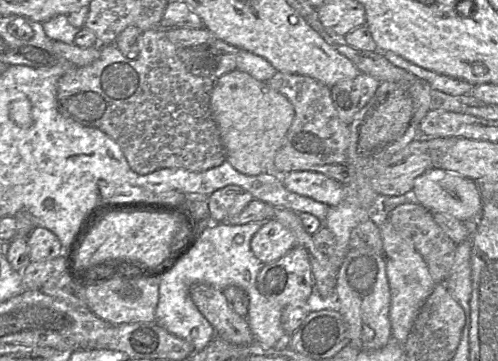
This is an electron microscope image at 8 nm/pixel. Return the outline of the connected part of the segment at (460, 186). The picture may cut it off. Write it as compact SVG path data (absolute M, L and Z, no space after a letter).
M432 168L416 178L413 185L413 199L430 212L450 215L460 222L475 221L480 218L482 200L476 181L458 174Z

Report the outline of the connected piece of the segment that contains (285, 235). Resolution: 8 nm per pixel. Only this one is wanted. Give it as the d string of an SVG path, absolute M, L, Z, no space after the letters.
M274 218L266 221L251 240L251 250L263 264L280 259L295 246L293 233Z

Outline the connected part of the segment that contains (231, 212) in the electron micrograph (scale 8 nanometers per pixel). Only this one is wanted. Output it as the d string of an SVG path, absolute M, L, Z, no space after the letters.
M228 185L208 197L211 220L226 223L239 215L254 199L253 195L237 185Z

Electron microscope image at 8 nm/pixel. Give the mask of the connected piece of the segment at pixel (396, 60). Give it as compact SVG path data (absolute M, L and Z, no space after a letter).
M382 52L385 59L392 65L399 67L415 77L426 81L430 87L434 90L440 91L449 95L468 95L472 90L472 85L466 81L458 80L441 74L437 74L433 71L419 67L401 56L396 55L393 52Z

